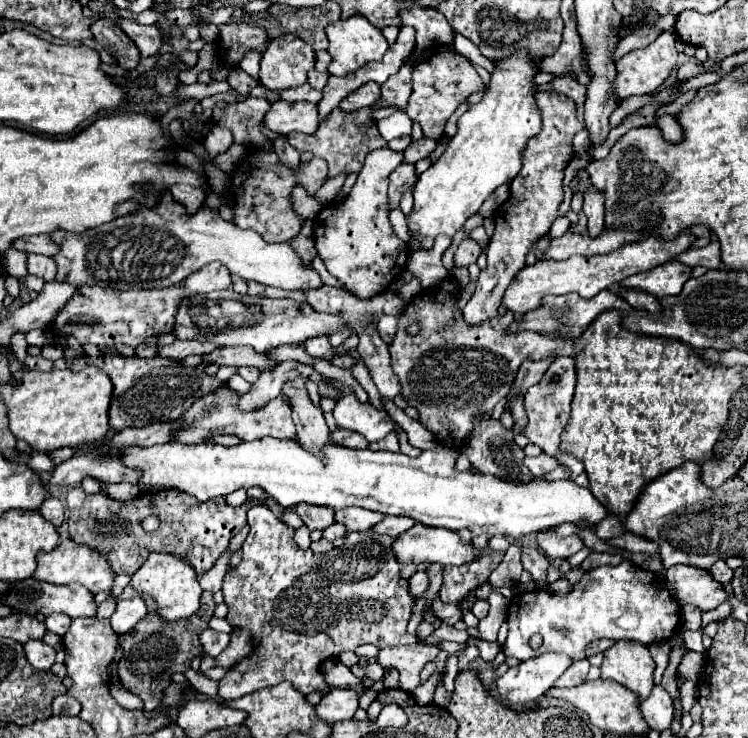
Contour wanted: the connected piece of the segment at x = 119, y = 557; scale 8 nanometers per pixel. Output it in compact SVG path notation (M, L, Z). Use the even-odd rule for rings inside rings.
M74 486L66 494L70 540L102 552L114 574L128 576L132 576L152 552L166 552L186 558L198 574L210 570L216 558L228 548L232 536L246 524L246 512L254 504L264 504L264 500L246 500L242 506L228 506L222 496L200 502L190 494L176 490L142 492L138 498L118 502L108 498L104 492L86 494L80 486ZM148 514L156 514L162 520L156 532L146 532L142 528L142 520Z

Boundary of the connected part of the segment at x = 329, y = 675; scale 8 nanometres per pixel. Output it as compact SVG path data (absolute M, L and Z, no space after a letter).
M326 660L326 664L322 664L322 672L326 676L326 682L330 688L354 688L358 692L364 690L364 680L368 680L366 676L356 676L350 672L348 666L344 666L340 660Z

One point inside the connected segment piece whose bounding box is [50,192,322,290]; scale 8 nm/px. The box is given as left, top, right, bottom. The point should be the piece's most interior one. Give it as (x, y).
(158, 247)

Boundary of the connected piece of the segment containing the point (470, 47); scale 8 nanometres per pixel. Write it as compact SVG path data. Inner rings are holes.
M454 34L454 48L460 52L460 54L464 54L474 66L482 66L482 68L486 68L488 72L494 72L496 70L496 64L492 64L492 60L488 60L488 58L484 58L480 52L478 52L478 48L468 40L468 38L464 38L462 34Z

